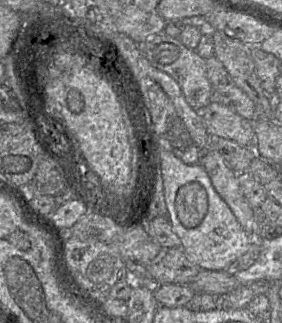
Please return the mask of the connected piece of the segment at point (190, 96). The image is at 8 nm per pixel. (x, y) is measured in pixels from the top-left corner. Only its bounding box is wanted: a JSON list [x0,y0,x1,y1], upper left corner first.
[138,32,212,111]

